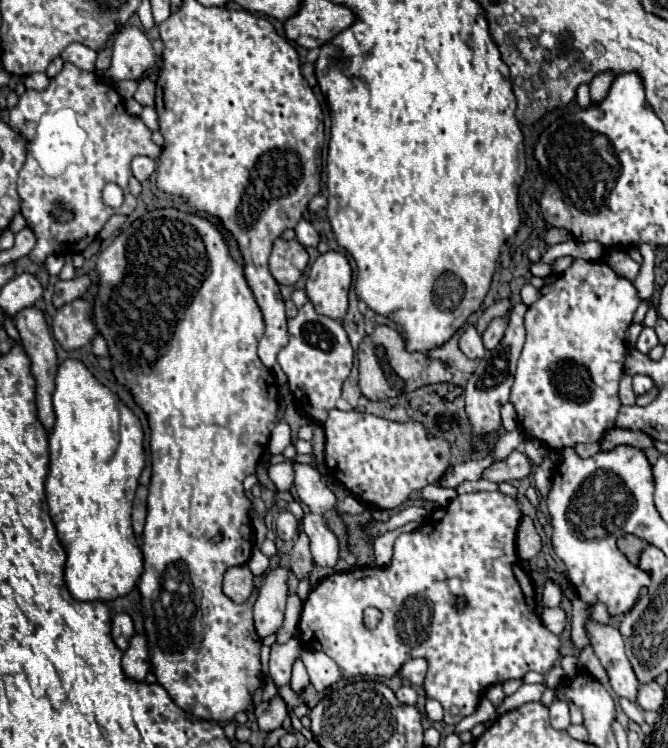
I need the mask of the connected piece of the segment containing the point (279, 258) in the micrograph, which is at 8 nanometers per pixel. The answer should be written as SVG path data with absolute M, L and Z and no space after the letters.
M277 238L269 258L269 270L279 284L293 286L307 268L307 250L297 240Z

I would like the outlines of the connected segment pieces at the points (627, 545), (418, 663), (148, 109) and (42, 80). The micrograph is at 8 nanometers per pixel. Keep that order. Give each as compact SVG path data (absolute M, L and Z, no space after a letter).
M625 534L625 536L621 536L621 538L617 540L617 546L619 546L619 550L629 558L631 564L637 564L643 548L647 548L649 544L647 544L645 540L633 536L633 534Z
M423 658L409 660L409 662L403 664L403 668L401 668L401 676L403 676L405 680L409 680L411 684L417 684L417 686L423 684L425 674L427 674L427 662L425 662Z
M145 106L140 114L140 119L151 131L159 129L158 115L154 106Z
M29 74L27 78L23 78L23 84L29 90L43 90L49 84L49 76L47 74Z

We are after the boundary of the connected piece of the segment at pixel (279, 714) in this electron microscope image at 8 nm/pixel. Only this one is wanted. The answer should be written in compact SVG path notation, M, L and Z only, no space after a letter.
M273 698L269 704L269 710L263 712L259 716L259 730L263 732L271 732L275 728L279 728L283 724L283 720L287 718L287 708L285 702L281 698Z

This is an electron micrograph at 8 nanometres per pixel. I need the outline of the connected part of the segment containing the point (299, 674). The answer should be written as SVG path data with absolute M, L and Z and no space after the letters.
M297 660L295 662L295 666L293 666L293 678L291 678L291 690L301 698L301 694L303 694L303 690L307 688L307 684L309 684L309 676L307 676L307 670L305 670L305 666L301 664L301 660Z

